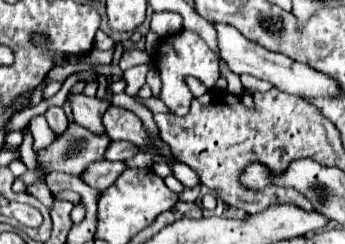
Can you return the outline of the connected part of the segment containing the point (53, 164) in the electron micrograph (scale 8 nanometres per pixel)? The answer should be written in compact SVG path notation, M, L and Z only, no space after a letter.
M69 124L67 132L55 138L55 142L37 152L37 160L41 162L41 178L49 172L65 172L71 176L81 176L81 172L97 160L103 160L103 150L107 150L109 138L95 136L89 130L79 128L77 124Z

